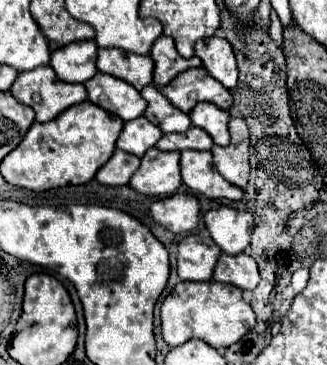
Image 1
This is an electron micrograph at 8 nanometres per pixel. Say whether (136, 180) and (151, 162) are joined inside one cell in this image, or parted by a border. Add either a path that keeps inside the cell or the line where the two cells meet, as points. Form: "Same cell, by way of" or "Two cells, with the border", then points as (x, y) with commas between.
Same cell, by way of (151, 176)

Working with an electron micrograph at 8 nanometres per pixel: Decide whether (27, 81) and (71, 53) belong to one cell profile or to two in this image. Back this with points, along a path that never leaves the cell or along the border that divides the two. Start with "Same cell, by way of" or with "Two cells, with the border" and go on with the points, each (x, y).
Two cells, with the border (49, 65), (54, 69), (54, 72), (56, 73), (58, 80), (62, 80), (62, 82), (69, 82), (72, 84), (84, 83)

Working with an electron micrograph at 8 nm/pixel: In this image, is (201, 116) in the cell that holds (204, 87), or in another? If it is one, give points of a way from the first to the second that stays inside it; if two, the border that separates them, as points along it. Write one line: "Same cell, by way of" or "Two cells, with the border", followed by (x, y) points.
Two cells, with the border (189, 114), (192, 111), (192, 108), (194, 108), (194, 106), (198, 102), (203, 101), (211, 102), (212, 104), (218, 106), (218, 108), (228, 111)

